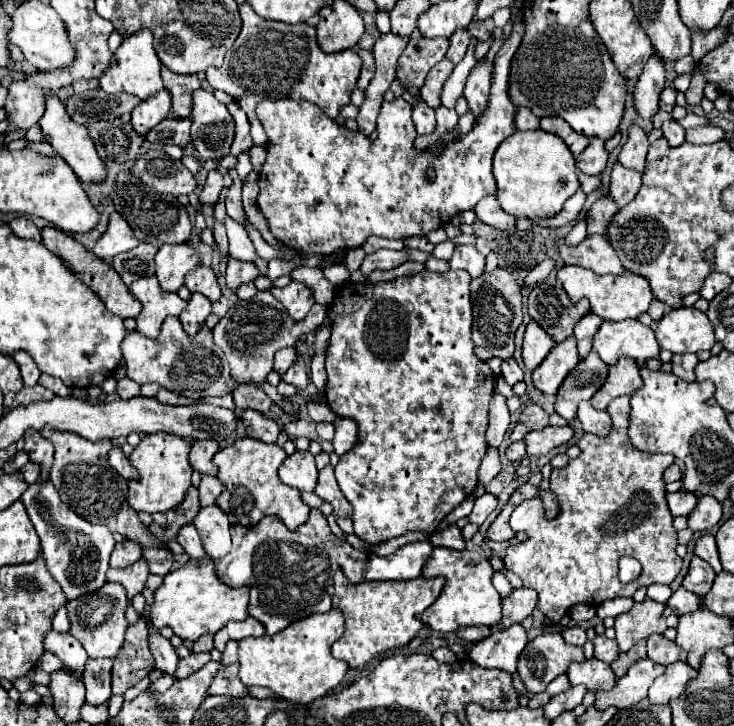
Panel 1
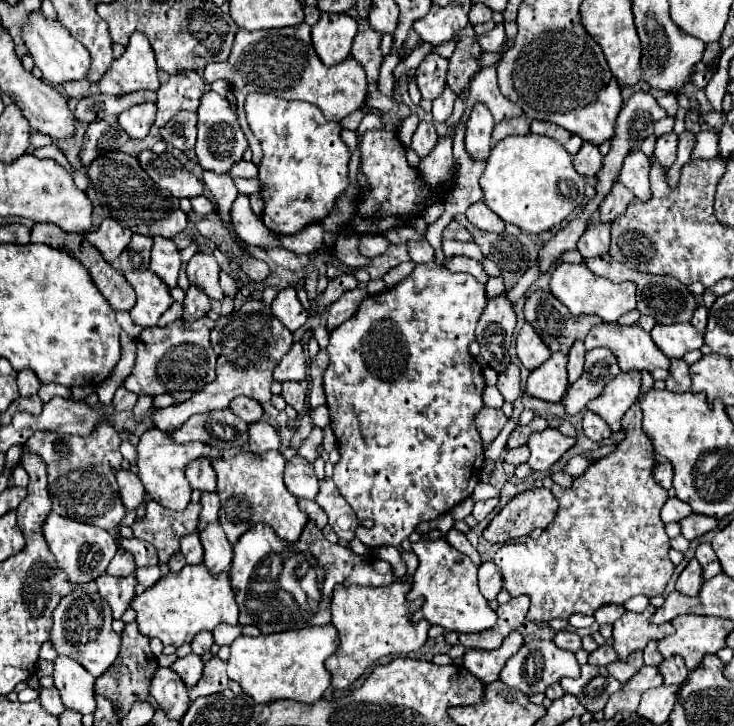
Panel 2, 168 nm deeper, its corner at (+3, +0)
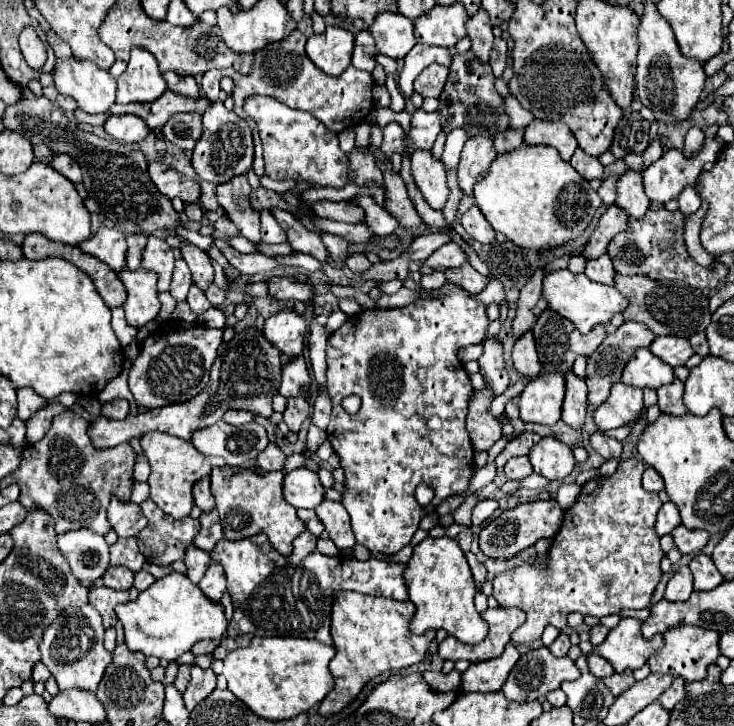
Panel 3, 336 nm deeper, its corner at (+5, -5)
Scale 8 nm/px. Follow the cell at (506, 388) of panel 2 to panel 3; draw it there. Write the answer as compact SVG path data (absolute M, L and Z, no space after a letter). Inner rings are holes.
M489 388L475 390L469 400L469 416L467 416L467 432L471 436L475 450L489 450L501 438L499 418L489 414L491 404Z

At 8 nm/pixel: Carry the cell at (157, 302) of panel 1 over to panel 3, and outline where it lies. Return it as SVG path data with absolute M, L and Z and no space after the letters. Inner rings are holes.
M125 268L117 272L117 276L127 288L127 300L123 304L127 322L135 328L141 328L147 322L155 320L161 308L157 300L157 274L145 268L137 270Z

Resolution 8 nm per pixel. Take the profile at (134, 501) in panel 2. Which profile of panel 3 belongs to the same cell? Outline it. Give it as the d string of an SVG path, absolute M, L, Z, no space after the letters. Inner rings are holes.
M113 498L107 510L107 520L121 538L135 538L147 526L147 518L141 514L141 508L137 504L133 502L123 504L117 498Z

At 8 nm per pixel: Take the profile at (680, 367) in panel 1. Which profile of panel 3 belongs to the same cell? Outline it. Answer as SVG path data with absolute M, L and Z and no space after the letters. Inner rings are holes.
M675 378L673 384L669 386L661 386L661 390L657 390L659 396L659 410L663 414L671 414L671 416L685 416L685 404L683 404L683 382Z

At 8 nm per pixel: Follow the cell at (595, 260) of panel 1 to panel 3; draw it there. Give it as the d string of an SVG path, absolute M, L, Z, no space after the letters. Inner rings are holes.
M617 274L615 288L629 300L629 306L621 312L625 320L643 322L655 336L681 336L689 338L693 334L705 332L711 324L709 298L691 286L685 288L685 282L673 280L651 280L645 276L621 276Z

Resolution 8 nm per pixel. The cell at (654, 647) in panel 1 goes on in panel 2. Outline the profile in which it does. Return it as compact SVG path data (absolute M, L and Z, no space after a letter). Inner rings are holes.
M675 655L671 659L663 659L657 665L657 669L665 677L665 685L681 685L689 675L689 671L683 663L683 657L679 657L679 655Z

